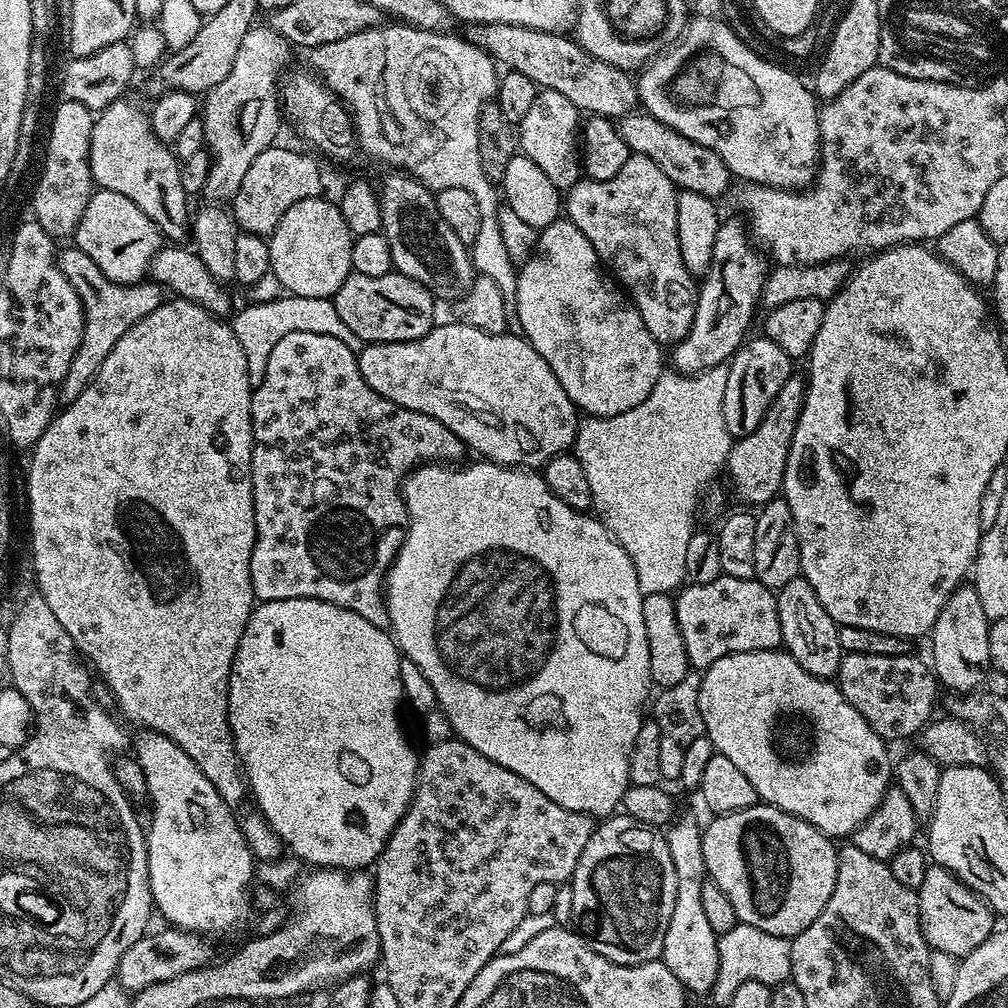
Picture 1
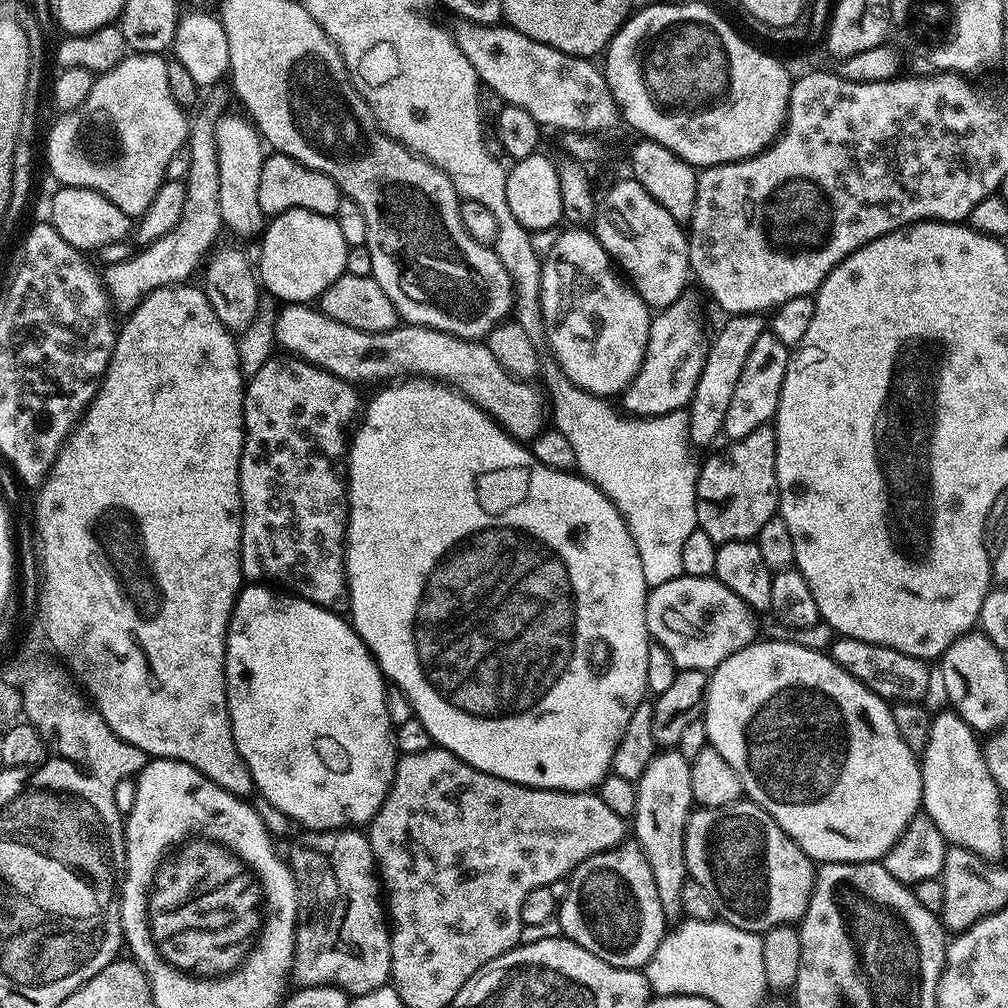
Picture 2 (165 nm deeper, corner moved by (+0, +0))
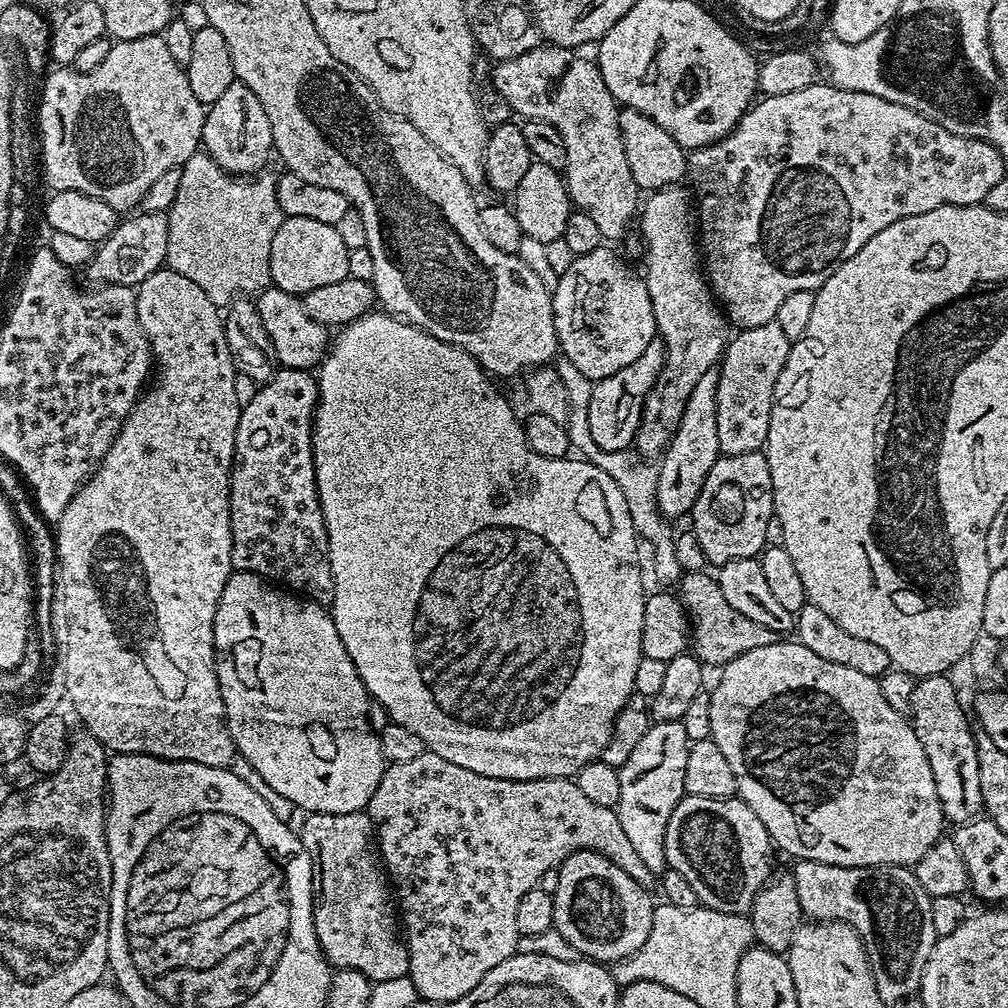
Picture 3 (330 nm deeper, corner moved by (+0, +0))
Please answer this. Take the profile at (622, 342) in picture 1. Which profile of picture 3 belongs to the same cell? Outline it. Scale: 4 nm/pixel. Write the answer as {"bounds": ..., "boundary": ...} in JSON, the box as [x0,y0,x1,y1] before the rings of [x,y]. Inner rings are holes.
{"bounds":[551,246,658,382],"boundary":[[[601,246],[594,249],[592,253],[582,254],[573,258],[570,262],[569,269],[561,276],[556,277],[556,287],[551,289],[554,326],[556,327],[556,343],[559,351],[567,363],[578,366],[578,370],[582,370],[582,374],[586,374],[586,378],[593,382],[606,378],[610,374],[618,374],[618,370],[622,370],[622,366],[630,366],[630,362],[634,362],[634,358],[640,357],[642,350],[646,350],[646,346],[650,346],[650,342],[657,339],[658,336],[656,319],[654,318],[654,306],[650,302],[650,294],[648,293],[648,287],[646,286],[643,275],[637,269],[635,272],[618,253],[611,252],[608,248],[611,247]]]}

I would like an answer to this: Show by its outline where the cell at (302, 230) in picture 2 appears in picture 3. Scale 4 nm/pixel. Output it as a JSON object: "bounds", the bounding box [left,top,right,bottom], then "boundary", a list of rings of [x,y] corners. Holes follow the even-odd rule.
{"bounds":[270,217,348,297],"boundary":[[[287,217],[278,226],[270,246],[272,284],[286,294],[303,297],[318,286],[342,282],[348,275],[348,247],[342,242],[335,224],[314,222],[314,218]]]}

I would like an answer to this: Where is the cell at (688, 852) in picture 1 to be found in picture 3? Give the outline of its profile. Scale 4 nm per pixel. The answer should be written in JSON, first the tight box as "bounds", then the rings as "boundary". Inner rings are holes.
{"bounds":[615,720,689,878],"boundary":[[[662,720],[653,723],[646,730],[646,738],[638,742],[638,747],[620,768],[622,798],[618,798],[615,808],[618,822],[622,822],[622,830],[633,849],[641,856],[642,862],[646,862],[646,870],[650,870],[657,878],[663,876],[668,867],[666,826],[670,822],[670,814],[674,814],[678,802],[686,795],[684,779],[689,743],[680,721]]]}

